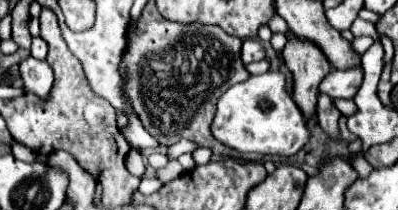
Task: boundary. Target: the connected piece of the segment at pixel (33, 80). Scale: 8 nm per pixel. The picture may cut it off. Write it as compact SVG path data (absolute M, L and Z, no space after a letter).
M31 55L19 63L21 67L21 79L23 79L23 91L35 93L39 97L47 97L49 89L53 85L53 71L47 65L47 61L33 59Z

